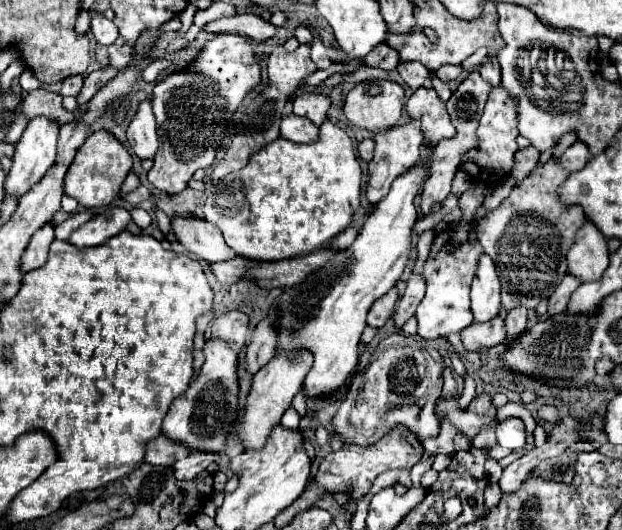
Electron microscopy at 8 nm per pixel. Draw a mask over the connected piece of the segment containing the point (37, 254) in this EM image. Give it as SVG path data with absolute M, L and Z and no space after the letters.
M44 225L42 229L38 229L32 235L28 247L22 253L20 269L24 273L28 273L28 271L34 271L34 269L42 267L46 263L46 259L48 259L48 247L50 247L52 241L54 241L54 229L52 229L52 225Z

